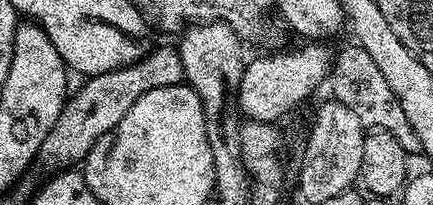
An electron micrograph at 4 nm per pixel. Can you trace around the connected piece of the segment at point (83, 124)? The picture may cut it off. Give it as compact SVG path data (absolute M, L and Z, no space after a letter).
M172 44L161 45L150 48L145 56L139 58L133 65L124 65L111 71L94 73L86 76L85 81L77 90L68 94L65 105L61 109L59 119L47 131L47 139L43 139L39 154L40 164L45 164L49 171L66 170L72 161L84 162L89 148L93 146L98 138L127 115L131 109L131 103L142 95L147 95L147 91L155 91L159 87L168 85L179 85L184 82L185 72L183 63L179 59L176 48Z

